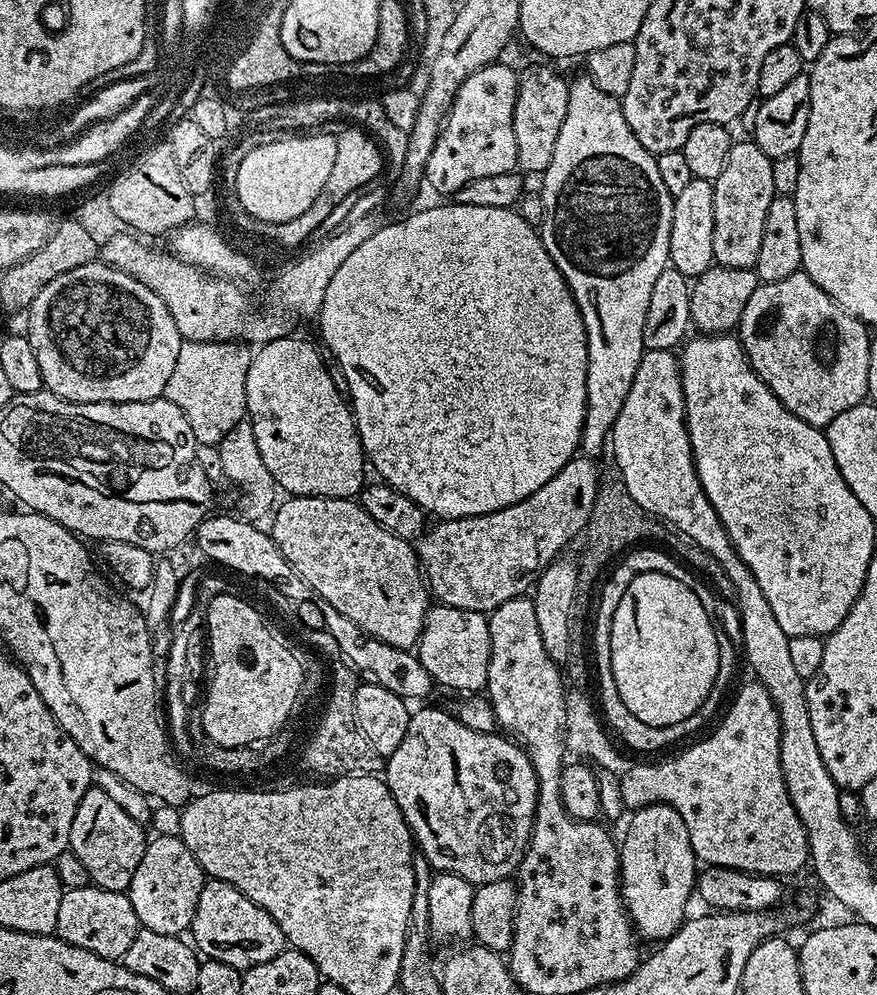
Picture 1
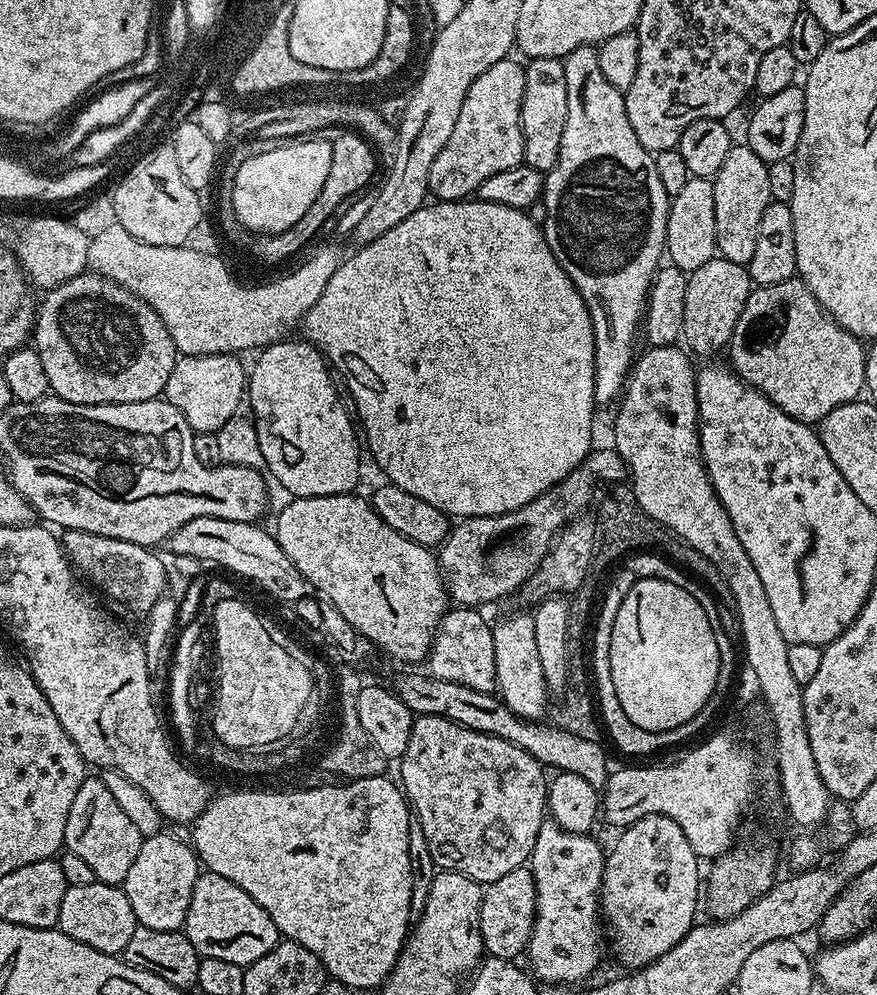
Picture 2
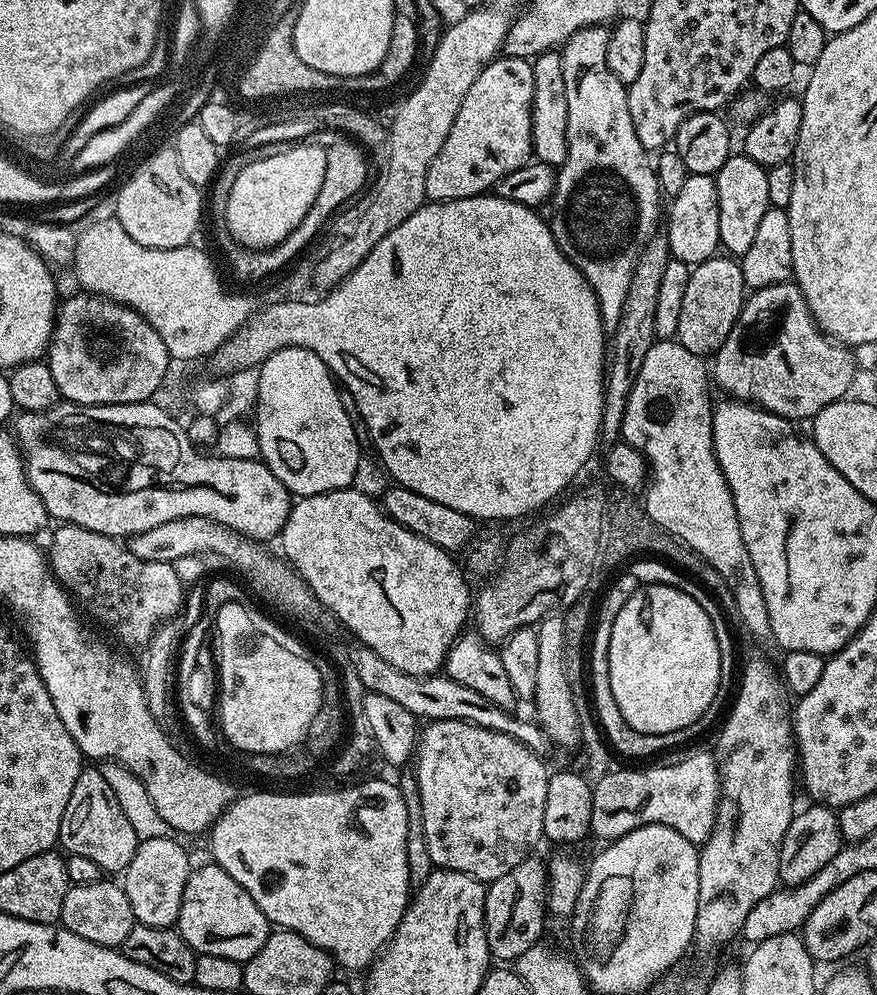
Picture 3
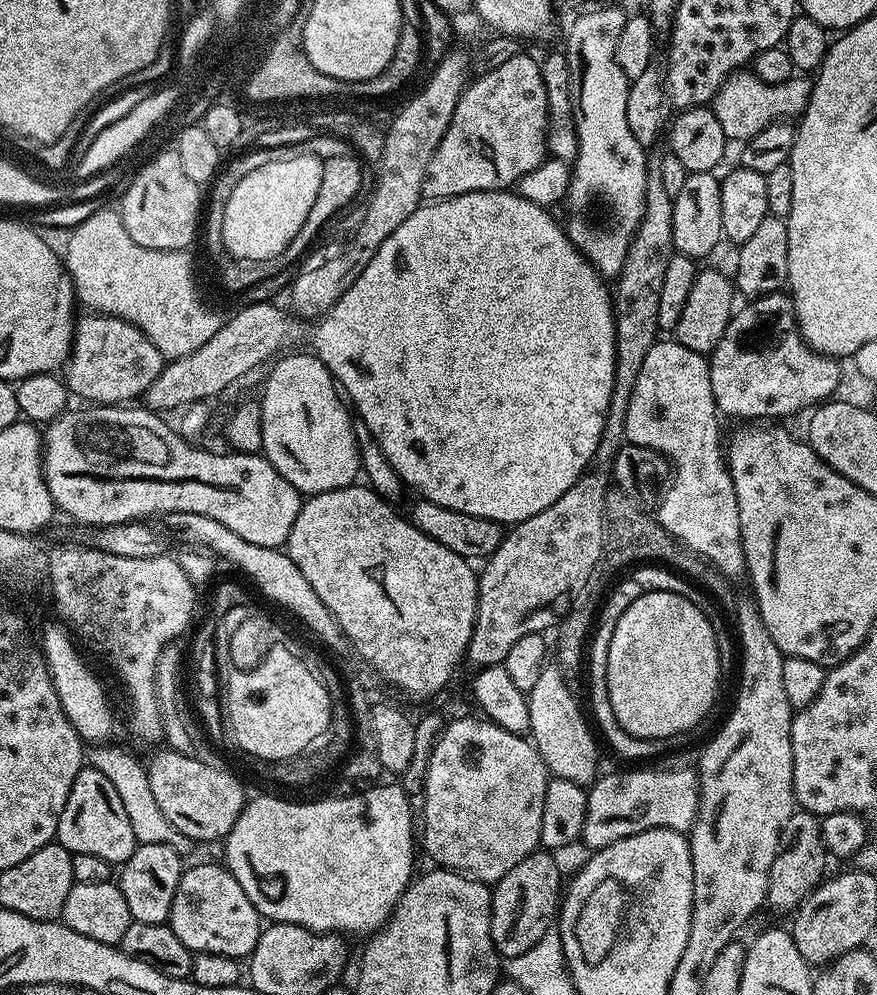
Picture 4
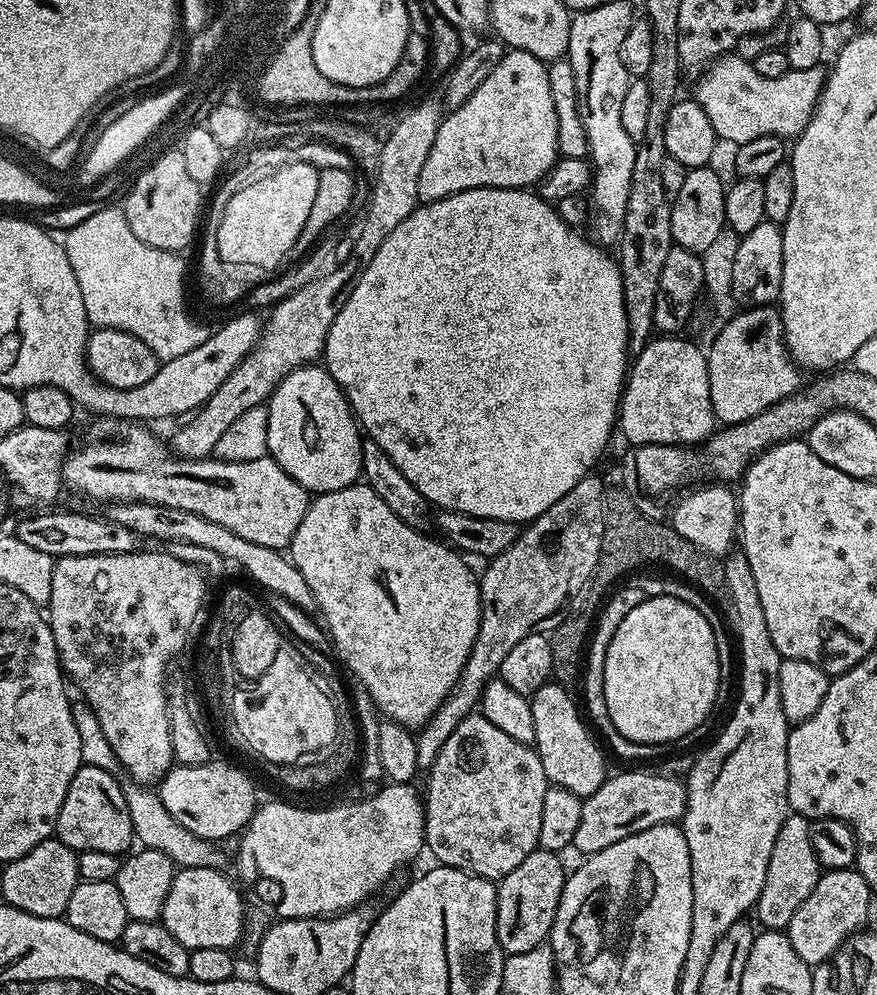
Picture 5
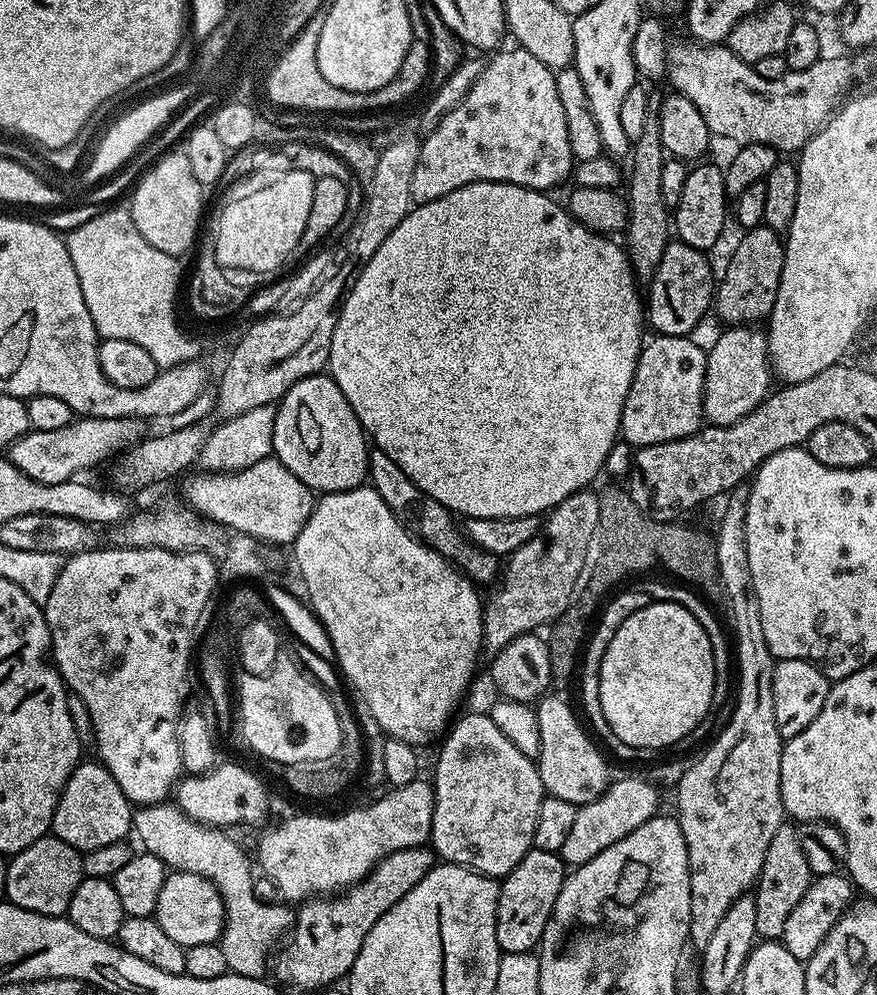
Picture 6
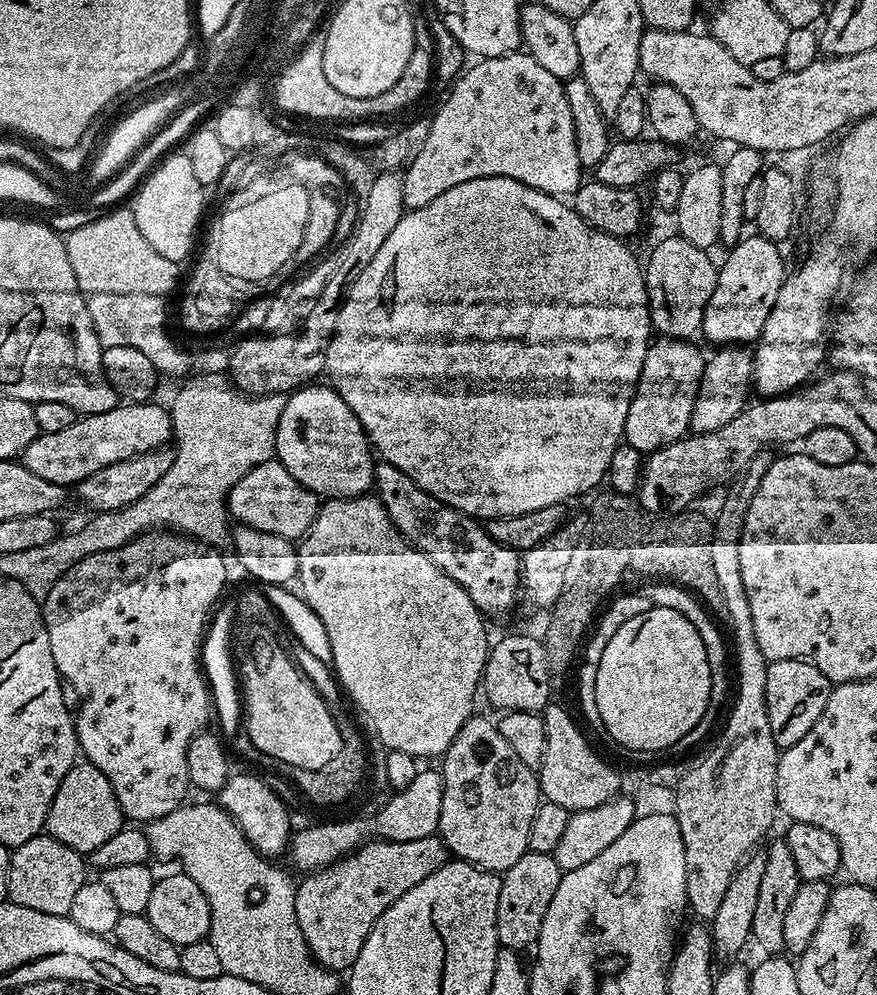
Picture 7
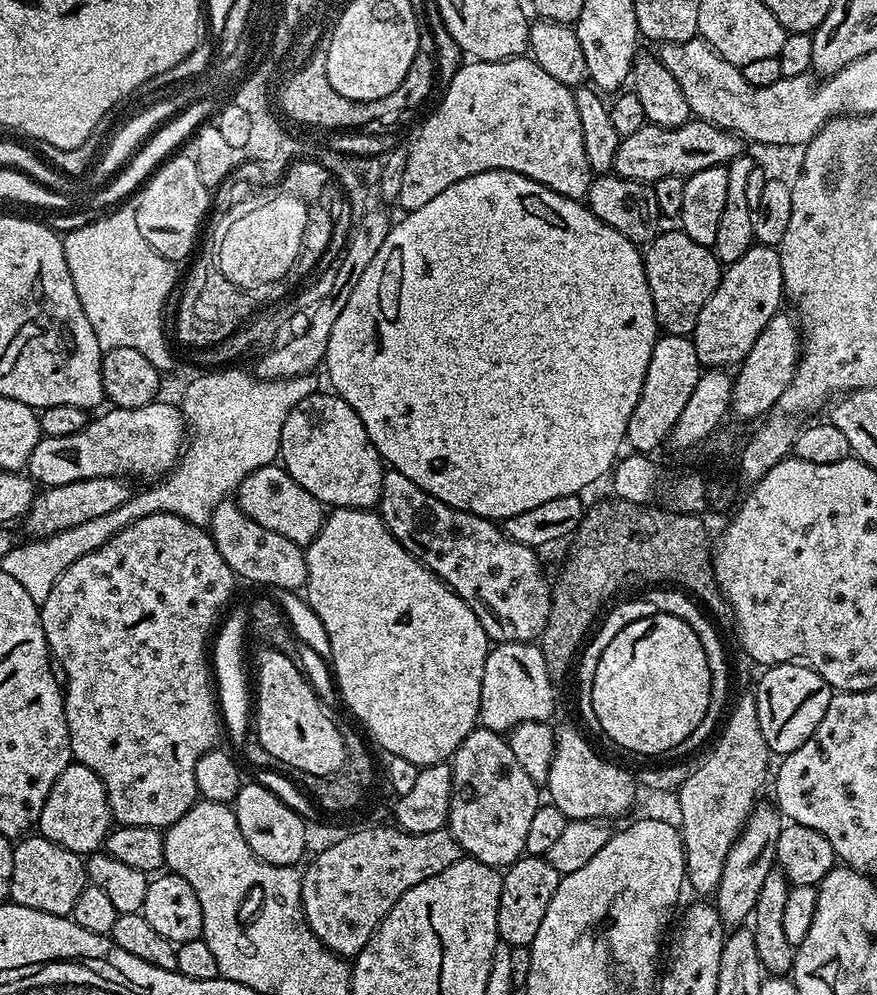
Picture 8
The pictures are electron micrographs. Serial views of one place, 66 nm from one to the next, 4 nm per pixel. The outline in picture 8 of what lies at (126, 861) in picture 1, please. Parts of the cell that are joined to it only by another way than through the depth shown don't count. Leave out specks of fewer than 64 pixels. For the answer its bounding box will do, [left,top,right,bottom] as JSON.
[38,762,113,854]

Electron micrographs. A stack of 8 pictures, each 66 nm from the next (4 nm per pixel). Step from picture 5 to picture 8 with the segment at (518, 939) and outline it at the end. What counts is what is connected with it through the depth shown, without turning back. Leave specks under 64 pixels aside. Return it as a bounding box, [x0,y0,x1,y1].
[496,854,560,947]

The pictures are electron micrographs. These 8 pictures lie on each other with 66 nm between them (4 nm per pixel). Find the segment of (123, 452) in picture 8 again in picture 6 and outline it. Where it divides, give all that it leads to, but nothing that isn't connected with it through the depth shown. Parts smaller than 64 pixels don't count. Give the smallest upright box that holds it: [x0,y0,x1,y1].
[6,418,142,484]

